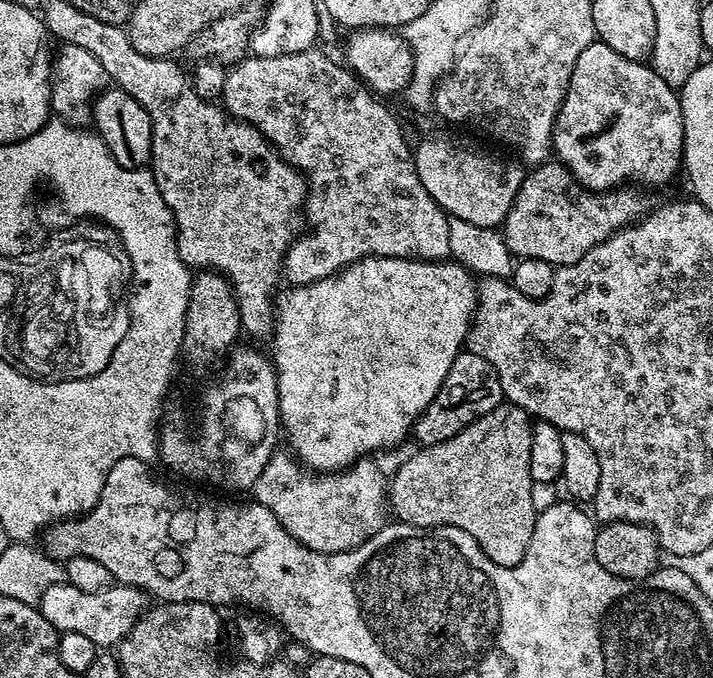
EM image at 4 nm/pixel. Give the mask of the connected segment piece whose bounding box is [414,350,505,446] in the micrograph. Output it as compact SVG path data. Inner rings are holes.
M462 350L450 366L438 394L432 399L430 406L426 406L426 410L416 419L415 443L427 446L446 442L446 438L454 438L454 434L466 430L466 426L490 414L490 410L494 410L502 403L505 403L504 391L494 366L490 366L490 362L486 362L486 358L482 358L476 352Z

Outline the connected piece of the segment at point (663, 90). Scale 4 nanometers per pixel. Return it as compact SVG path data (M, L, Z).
M599 42L586 46L582 54L578 54L578 62L574 62L574 74L570 74L570 86L564 95L564 101L560 107L560 113L556 119L556 128L552 132L552 151L555 159L564 164L572 177L585 188L593 190L615 190L621 186L648 186L644 184L668 184L679 173L684 159L684 115L680 109L680 98L677 89L671 88L661 76L647 63L622 58L610 46Z

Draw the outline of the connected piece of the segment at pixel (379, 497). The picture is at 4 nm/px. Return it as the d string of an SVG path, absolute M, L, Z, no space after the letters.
M277 450L273 452L270 462L266 462L266 470L258 474L250 492L256 495L253 496L255 503L266 506L266 510L278 518L278 522L299 544L305 544L315 552L329 553L349 552L384 528L384 508L386 512L386 497L390 488L386 478L379 472L375 459L361 458L341 471L317 474L305 468L291 451Z

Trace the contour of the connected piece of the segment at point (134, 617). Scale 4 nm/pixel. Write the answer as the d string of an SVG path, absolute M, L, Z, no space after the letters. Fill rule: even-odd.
M65 582L46 589L38 602L38 607L46 622L54 625L57 633L83 634L84 637L90 638L90 642L108 650L119 645L136 625L146 608L144 600L146 601L145 593L128 584L116 584L98 594L86 594L78 590L78 586Z

